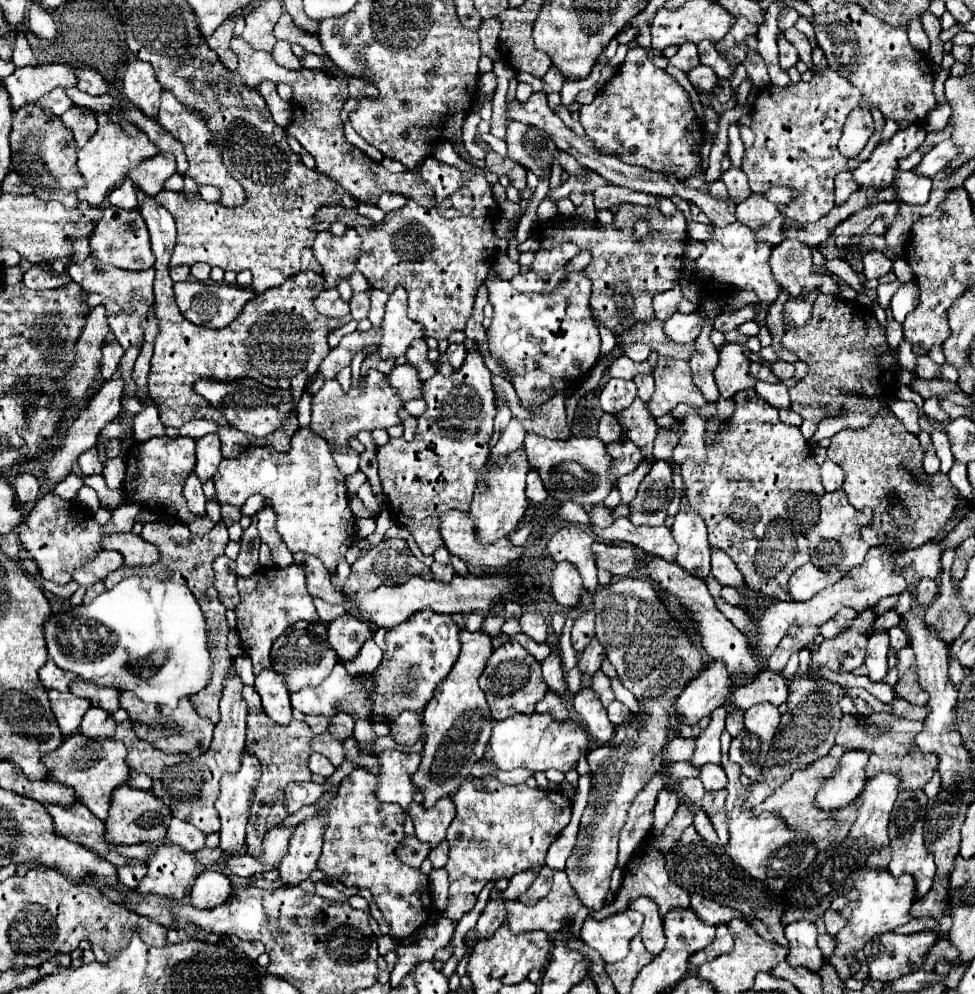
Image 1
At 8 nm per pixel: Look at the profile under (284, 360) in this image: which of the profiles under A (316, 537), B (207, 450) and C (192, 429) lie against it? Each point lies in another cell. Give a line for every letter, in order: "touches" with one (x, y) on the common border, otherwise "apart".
A: touches (265, 446)
B: touches (220, 444)
C: touches (203, 418)

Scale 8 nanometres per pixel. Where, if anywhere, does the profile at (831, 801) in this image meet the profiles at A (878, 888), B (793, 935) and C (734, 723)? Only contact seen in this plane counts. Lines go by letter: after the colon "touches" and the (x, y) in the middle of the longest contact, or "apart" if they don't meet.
A: apart
B: apart
C: apart

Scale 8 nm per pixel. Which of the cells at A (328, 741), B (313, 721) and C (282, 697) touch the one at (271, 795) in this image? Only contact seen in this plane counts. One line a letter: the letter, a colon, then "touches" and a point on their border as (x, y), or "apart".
A: touches (310, 743)
B: touches (309, 727)
C: touches (275, 721)

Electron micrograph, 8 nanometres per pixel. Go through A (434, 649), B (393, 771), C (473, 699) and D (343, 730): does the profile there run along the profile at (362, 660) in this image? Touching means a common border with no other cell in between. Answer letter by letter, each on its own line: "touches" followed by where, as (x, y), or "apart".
A: touches (362, 672)
B: apart
C: apart
D: apart

